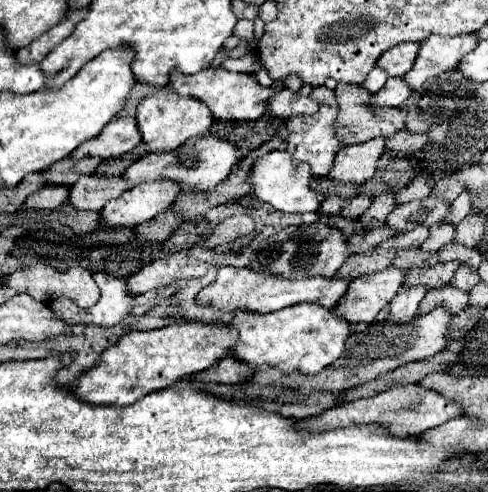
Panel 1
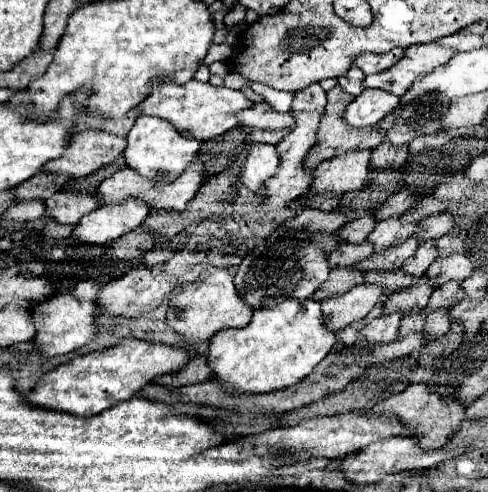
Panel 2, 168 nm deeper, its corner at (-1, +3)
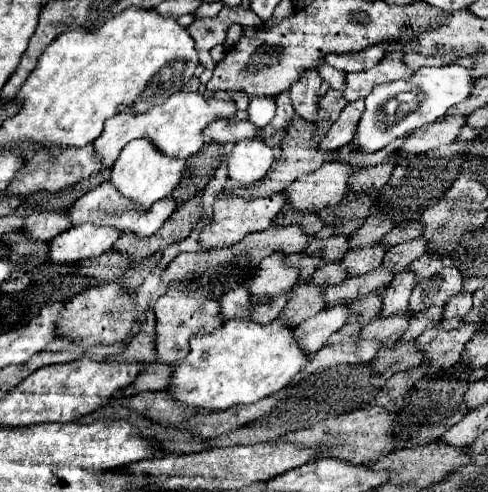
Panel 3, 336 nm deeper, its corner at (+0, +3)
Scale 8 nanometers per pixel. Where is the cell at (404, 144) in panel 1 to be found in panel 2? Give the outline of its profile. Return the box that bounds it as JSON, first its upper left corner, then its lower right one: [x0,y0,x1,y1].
[371,141,409,169]

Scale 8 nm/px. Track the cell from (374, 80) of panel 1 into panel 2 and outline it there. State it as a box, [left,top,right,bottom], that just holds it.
[339,65,365,97]

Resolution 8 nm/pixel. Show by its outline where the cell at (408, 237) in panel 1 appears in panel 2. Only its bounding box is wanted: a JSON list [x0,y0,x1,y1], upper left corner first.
[357,237,419,271]

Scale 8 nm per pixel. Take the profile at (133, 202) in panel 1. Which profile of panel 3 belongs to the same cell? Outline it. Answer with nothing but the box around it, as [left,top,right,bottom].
[48,223,120,265]

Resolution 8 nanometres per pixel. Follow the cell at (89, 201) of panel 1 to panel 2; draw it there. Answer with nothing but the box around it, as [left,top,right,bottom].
[45,191,101,223]

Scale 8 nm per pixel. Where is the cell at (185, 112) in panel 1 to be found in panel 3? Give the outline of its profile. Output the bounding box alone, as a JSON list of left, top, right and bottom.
[110,139,184,209]

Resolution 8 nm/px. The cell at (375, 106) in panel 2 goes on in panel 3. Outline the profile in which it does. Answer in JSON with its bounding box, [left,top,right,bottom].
[318,101,364,151]

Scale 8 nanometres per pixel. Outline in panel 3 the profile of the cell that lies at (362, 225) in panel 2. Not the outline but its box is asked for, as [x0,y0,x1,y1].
[318,237,348,263]

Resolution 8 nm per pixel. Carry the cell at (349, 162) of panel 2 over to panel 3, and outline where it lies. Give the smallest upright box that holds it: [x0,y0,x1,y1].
[284,161,352,213]

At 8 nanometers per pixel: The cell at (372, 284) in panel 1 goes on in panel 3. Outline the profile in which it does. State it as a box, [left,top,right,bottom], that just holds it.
[296,305,350,353]

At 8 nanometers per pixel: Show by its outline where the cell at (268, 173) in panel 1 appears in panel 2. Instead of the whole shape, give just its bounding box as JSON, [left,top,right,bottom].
[239,143,279,195]

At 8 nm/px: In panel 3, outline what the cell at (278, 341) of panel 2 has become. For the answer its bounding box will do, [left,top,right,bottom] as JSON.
[166,319,308,411]

